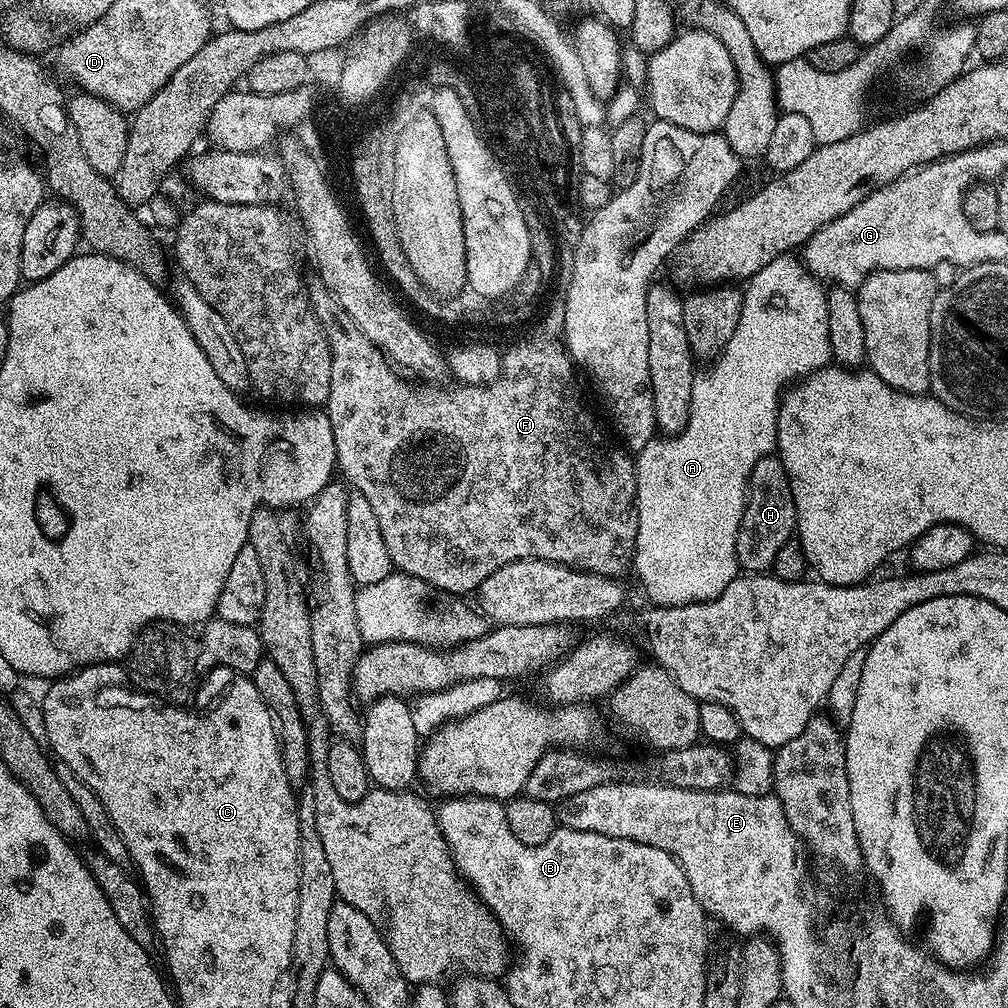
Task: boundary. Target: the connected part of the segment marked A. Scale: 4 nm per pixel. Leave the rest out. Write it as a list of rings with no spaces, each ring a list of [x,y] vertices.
[[[785,254],[772,260],[762,270],[758,270],[747,281],[740,301],[740,317],[738,326],[730,338],[724,351],[716,357],[711,365],[712,373],[700,372],[692,383],[692,405],[686,426],[671,438],[653,438],[651,442],[635,453],[636,466],[636,513],[638,514],[638,534],[636,535],[636,555],[634,557],[634,572],[640,575],[640,584],[646,595],[656,606],[673,608],[679,604],[701,604],[703,600],[713,600],[730,586],[730,582],[738,575],[736,562],[736,535],[742,522],[744,501],[748,498],[748,476],[754,470],[758,458],[769,455],[776,446],[776,415],[780,409],[782,393],[790,382],[799,381],[819,368],[825,367],[833,359],[830,346],[830,314],[828,313],[828,297],[815,276],[804,267],[799,259],[791,260],[791,255]]]

